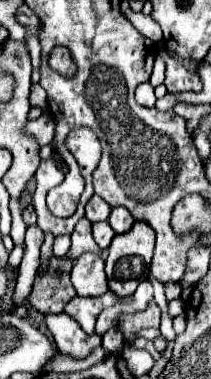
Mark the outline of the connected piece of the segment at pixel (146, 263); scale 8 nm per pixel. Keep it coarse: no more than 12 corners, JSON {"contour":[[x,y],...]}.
{"contour":[[136,221],[108,247],[110,291],[132,295],[148,279],[154,231]]}

